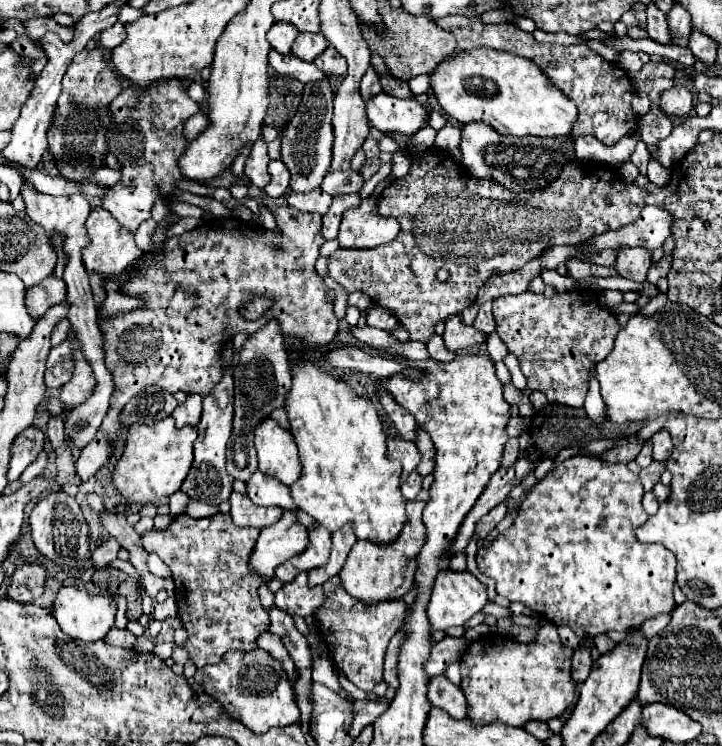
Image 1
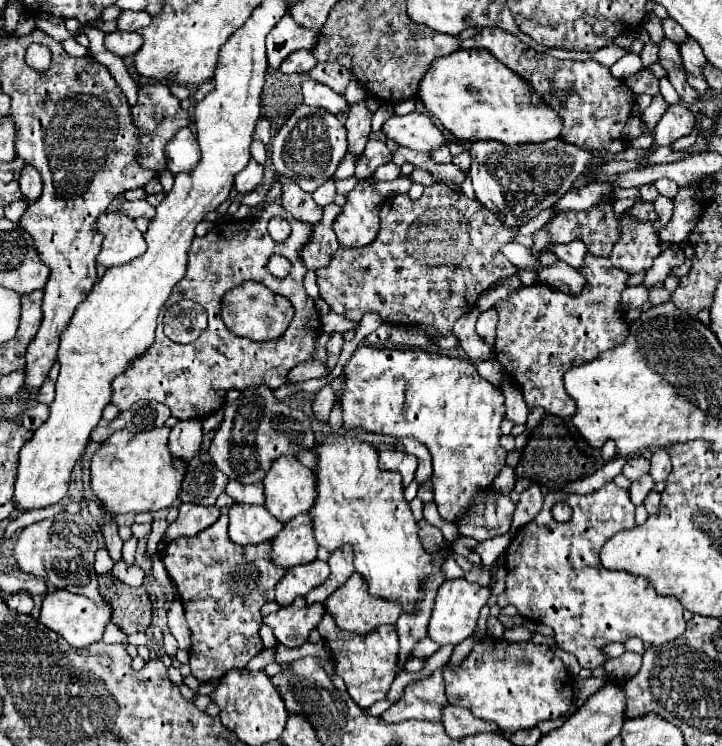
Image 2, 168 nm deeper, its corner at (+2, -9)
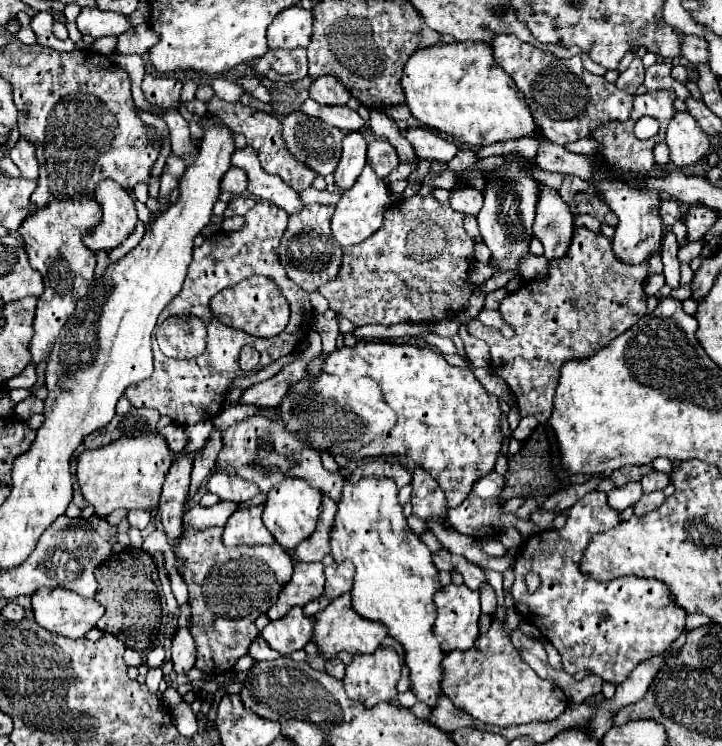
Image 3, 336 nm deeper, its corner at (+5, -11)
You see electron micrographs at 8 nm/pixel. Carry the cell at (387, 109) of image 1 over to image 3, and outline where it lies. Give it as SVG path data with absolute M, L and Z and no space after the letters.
M408 126L406 140L412 144L418 158L432 158L438 162L448 162L458 152L458 146L452 140L446 140L424 126Z

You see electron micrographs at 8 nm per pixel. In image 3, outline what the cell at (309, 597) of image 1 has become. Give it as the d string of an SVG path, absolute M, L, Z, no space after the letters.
M292 608L284 618L272 620L264 630L262 638L280 654L292 654L308 644L314 632L316 618L304 616L302 608Z

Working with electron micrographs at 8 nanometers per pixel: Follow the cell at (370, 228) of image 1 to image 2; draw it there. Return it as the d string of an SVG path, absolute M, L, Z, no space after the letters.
M375 178L359 180L347 194L347 202L333 222L333 230L343 248L367 246L379 232L379 210L383 198L373 184Z

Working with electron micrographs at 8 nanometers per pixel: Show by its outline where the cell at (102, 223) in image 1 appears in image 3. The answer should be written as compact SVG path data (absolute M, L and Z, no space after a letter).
M104 180L96 188L96 196L102 202L102 224L86 236L86 246L94 252L114 250L120 246L136 228L136 208L134 198L120 184Z

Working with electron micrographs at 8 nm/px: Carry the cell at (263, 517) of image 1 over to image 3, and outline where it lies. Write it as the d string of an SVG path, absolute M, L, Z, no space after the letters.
M248 506L244 510L236 510L224 526L222 540L226 546L272 544L274 536L262 524L262 506Z

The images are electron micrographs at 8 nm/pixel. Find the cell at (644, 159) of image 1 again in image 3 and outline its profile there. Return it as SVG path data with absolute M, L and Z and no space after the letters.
M662 198L660 200L660 216L662 216L662 220L664 220L666 226L672 226L680 218L680 208L678 208L676 200Z

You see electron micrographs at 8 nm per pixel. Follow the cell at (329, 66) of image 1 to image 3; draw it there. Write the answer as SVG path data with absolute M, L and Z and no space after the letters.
M324 74L318 80L312 80L310 98L320 104L346 104L350 100L350 92L338 78Z

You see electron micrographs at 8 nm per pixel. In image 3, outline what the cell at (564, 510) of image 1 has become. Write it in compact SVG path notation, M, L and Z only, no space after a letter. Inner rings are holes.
M594 490L582 496L572 508L562 510L560 514L566 516L566 524L562 530L546 530L546 532L534 534L532 548L526 544L524 550L516 556L516 564L514 564L516 580L510 590L510 596L514 600L518 614L524 620L532 622L556 646L556 650L562 656L564 670L568 674L574 676L580 670L590 670L598 674L602 680L622 684L622 680L626 680L626 676L630 674L630 670L636 668L638 662L662 654L684 632L686 612L670 604L670 596L666 596L666 584L654 578L642 580L638 576L620 576L616 580L598 582L592 576L582 574L580 560L590 542L588 536L608 532L620 524L620 512L610 508L606 492ZM528 572L534 572L540 576L540 588L532 594L528 592L528 586L524 582Z

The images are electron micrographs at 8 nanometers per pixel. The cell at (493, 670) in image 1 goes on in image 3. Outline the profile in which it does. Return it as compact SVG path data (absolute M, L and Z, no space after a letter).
M498 620L492 622L490 630L482 636L476 638L474 646L470 650L454 650L446 652L442 660L442 692L454 702L458 710L464 710L472 718L484 722L484 724L494 724L500 728L514 726L514 724L528 724L528 722L550 722L558 718L564 708L568 706L568 700L564 692L550 680L540 678L520 656L520 652L512 646L510 642L510 630L516 628L510 620L506 624L500 624Z

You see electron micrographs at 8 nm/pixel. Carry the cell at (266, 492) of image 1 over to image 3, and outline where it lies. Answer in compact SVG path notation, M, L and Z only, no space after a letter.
M214 472L208 478L208 490L230 502L248 502L260 494L260 488L256 484L246 484L246 480L226 476L226 472Z

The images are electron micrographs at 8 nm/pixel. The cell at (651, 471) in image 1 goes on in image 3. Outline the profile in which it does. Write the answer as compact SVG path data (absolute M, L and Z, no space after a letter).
M628 482L628 484L624 484L620 488L614 488L612 492L608 492L608 502L610 502L610 506L614 510L622 512L628 506L634 506L640 496L642 496L640 482Z

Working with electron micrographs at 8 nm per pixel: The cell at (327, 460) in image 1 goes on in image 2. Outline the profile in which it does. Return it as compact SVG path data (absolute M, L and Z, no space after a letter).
M339 434L329 436L325 444L315 446L313 454L319 456L319 468L315 470L319 496L315 506L309 510L309 516L313 518L317 542L329 552L335 552L345 544L351 544L355 552L355 572L365 580L369 594L375 598L399 602L403 612L415 614L417 604L423 600L423 580L429 578L429 574L433 572L433 564L431 554L427 554L421 546L419 528L409 510L409 502L405 502L401 474L381 470L377 462L377 450L369 444L359 444Z

